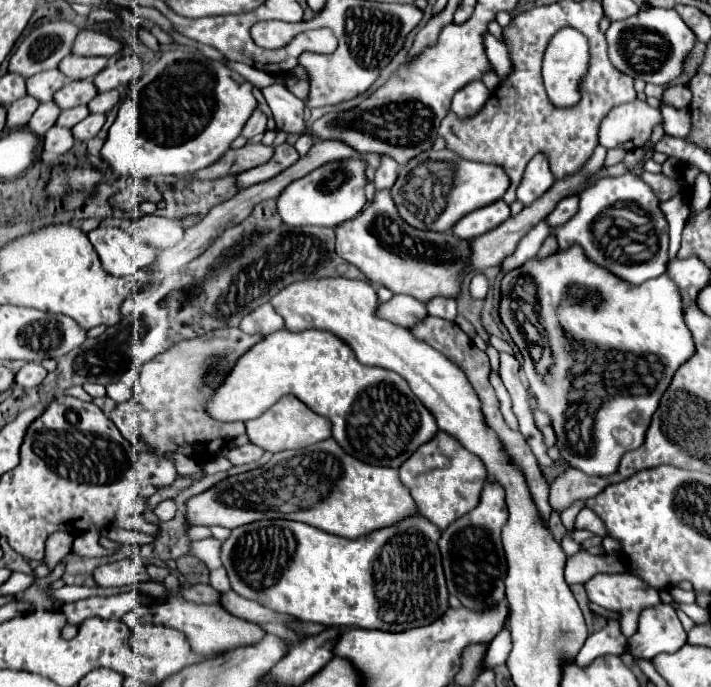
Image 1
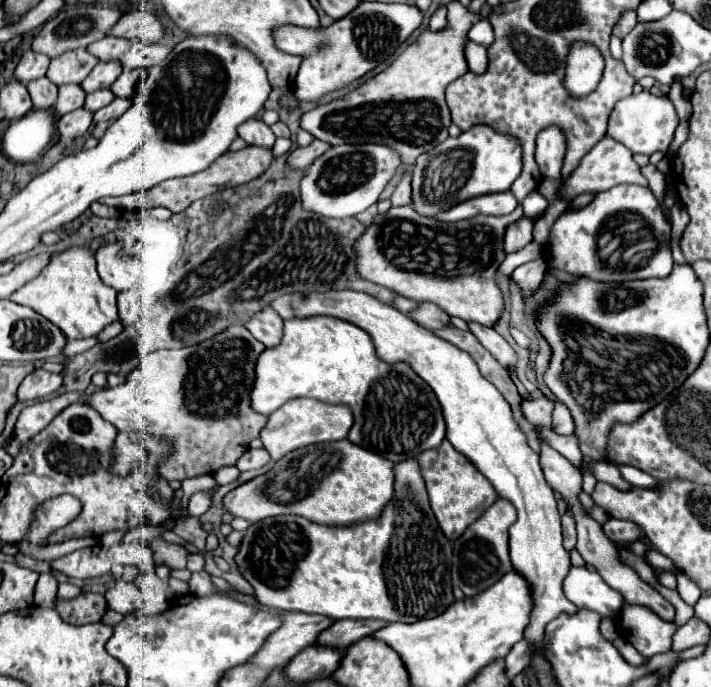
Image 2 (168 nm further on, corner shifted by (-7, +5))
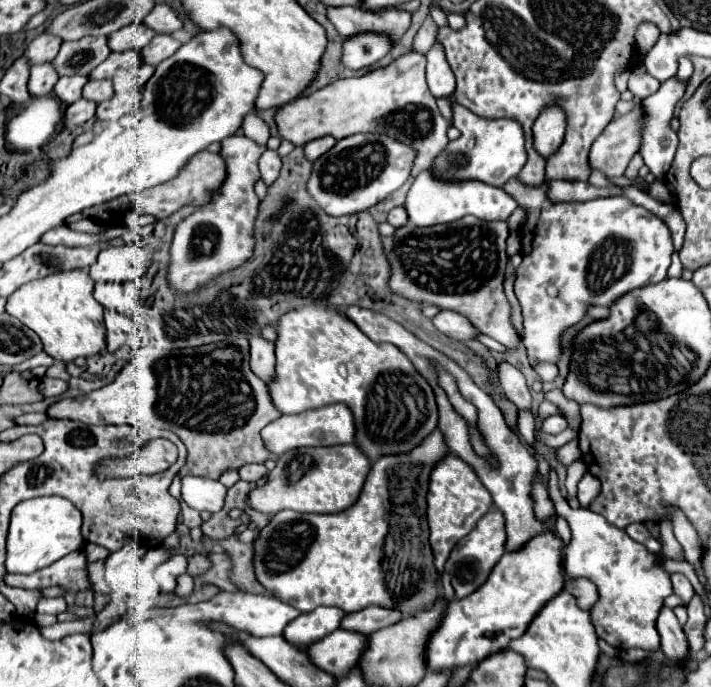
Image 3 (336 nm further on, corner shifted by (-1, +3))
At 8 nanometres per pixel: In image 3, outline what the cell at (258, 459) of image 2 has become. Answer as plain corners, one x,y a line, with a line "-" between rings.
245,465
243,469
239,469
239,473
241,473
243,481
257,483
261,477
267,475
267,469
265,469
265,465

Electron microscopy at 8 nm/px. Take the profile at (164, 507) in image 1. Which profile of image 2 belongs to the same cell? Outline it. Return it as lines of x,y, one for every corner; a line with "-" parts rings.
199,491
199,493
191,495
191,501
189,501
189,507
187,507
187,513
193,515
193,517
203,515
203,513
209,509
209,501
211,501
211,493
209,493
209,491

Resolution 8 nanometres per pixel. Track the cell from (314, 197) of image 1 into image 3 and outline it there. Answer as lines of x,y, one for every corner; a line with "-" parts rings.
351,135
337,141
333,149
329,149
313,163
313,173
307,183
307,189
327,215
353,215
371,209
387,195
397,191
409,179
413,161
415,149
407,147
405,143
399,143
397,139
391,139
389,135

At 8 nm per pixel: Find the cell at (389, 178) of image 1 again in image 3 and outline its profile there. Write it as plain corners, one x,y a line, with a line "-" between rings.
395,207
391,213
389,213
389,217
387,217
387,221
395,227
395,229
399,229
399,227
403,227
403,225
407,225
407,211
403,209
403,207

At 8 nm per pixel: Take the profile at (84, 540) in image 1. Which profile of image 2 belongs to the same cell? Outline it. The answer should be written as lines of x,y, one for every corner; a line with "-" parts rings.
117,543
109,549
109,553
117,565
137,565
141,579
145,573
155,573
151,551
143,543

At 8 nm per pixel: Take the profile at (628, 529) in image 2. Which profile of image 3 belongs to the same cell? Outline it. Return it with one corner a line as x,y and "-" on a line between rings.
633,523
633,525
629,525
625,531
627,531
627,535
629,535
631,539
635,539
637,543
643,543
651,553
655,553
655,555
661,553
661,543
649,533
649,529
647,529
643,523

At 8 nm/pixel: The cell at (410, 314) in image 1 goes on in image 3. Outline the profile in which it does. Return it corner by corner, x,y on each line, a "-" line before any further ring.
441,311
437,317
433,317
433,325
445,333
451,339
457,341
473,341
481,335
481,331
477,327
473,327
463,315
455,313
455,311

